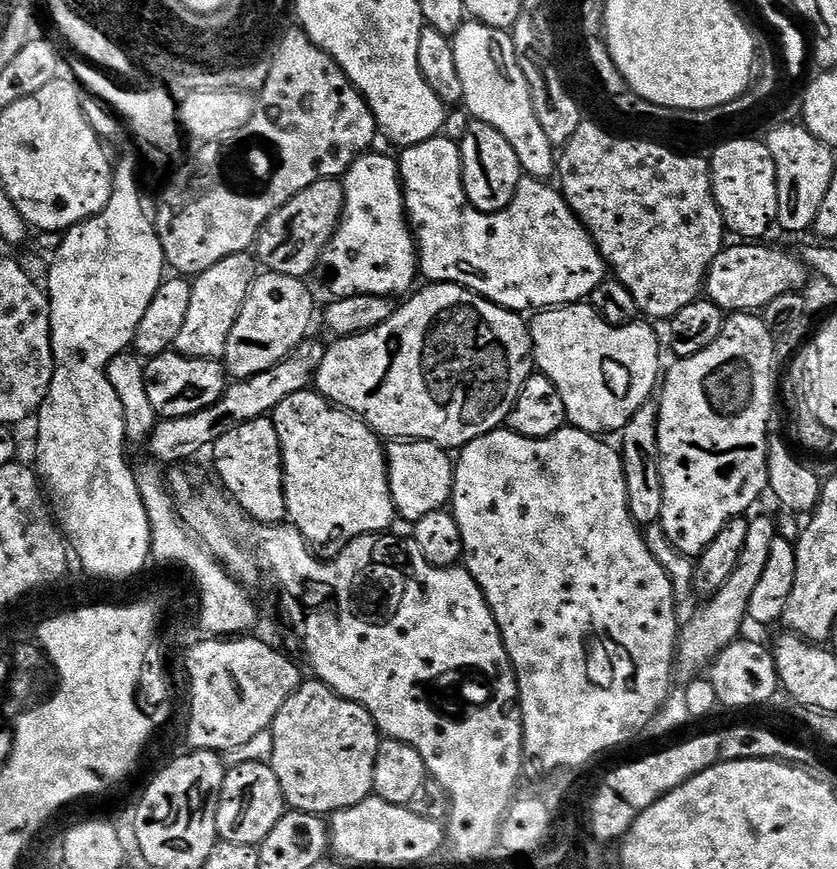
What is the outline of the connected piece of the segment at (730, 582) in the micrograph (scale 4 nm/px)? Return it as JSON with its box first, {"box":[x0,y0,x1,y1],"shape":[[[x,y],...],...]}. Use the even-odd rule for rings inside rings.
{"box":[676,516,778,672],"shape":[[[768,516],[751,517],[746,530],[746,542],[738,556],[737,565],[725,580],[725,584],[703,601],[701,608],[688,620],[688,625],[678,632],[676,662],[679,671],[692,672],[695,668],[707,669],[716,655],[726,646],[730,646],[740,635],[742,622],[748,616],[750,594],[754,586],[762,579],[762,570],[766,570],[766,558],[770,558],[770,546],[778,539],[776,524]]]}

